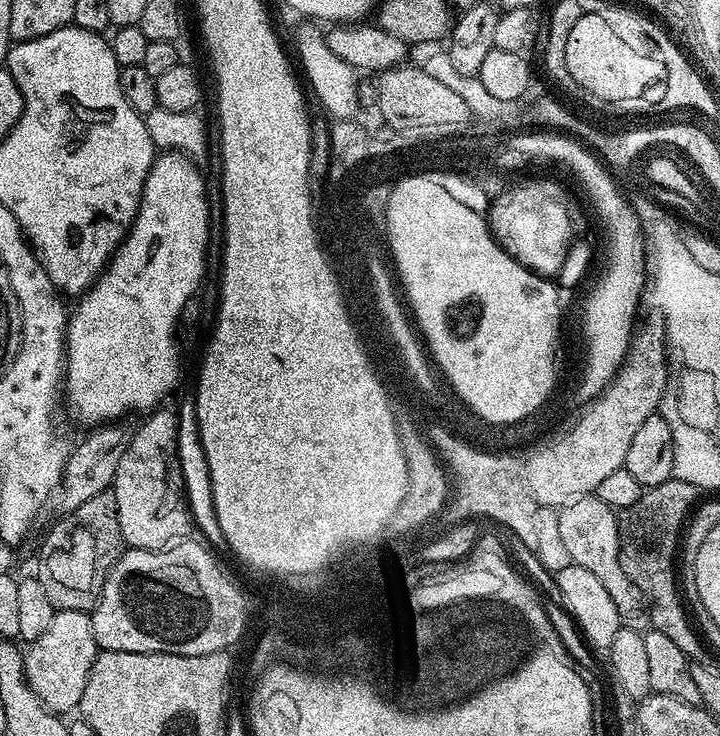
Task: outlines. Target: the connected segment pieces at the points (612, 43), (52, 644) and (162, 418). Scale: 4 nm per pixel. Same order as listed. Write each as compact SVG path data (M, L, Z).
M585 11L578 22L574 22L574 30L566 38L566 63L570 75L577 86L584 86L588 92L600 92L604 100L623 102L628 96L636 96L644 84L654 84L657 79L658 64L652 56L642 58L632 52L628 44L623 44L612 33L612 28L598 19L598 11Z
M59 610L56 617L46 626L45 633L31 641L24 652L26 678L38 694L41 702L51 712L65 714L79 709L82 690L86 690L86 678L98 655L92 617L78 610Z
M160 406L149 411L143 417L140 429L131 433L131 440L125 453L119 459L117 473L114 474L110 491L114 494L118 506L118 526L122 530L122 538L128 548L145 548L151 552L169 547L183 541L189 535L188 527L193 527L192 515L189 512L188 500L185 496L184 480L179 464L177 413L168 406Z

